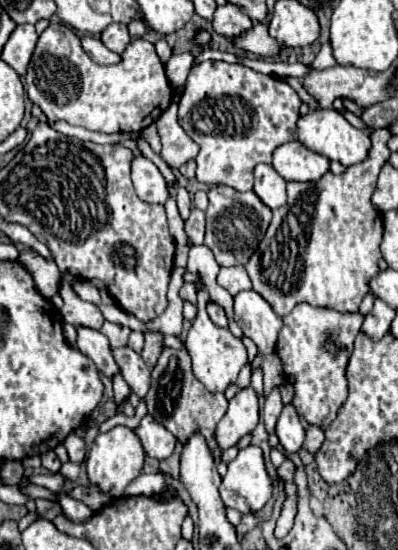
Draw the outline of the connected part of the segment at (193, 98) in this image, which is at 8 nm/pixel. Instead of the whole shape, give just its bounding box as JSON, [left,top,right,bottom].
[178,60,302,192]

